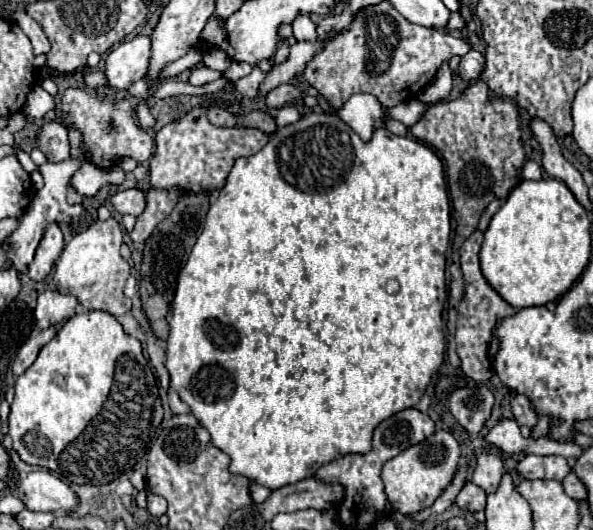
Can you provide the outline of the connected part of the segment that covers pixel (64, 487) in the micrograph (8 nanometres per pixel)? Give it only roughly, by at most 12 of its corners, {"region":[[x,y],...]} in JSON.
{"region":[[48,470],[18,484],[28,510],[74,514],[78,494]]}

